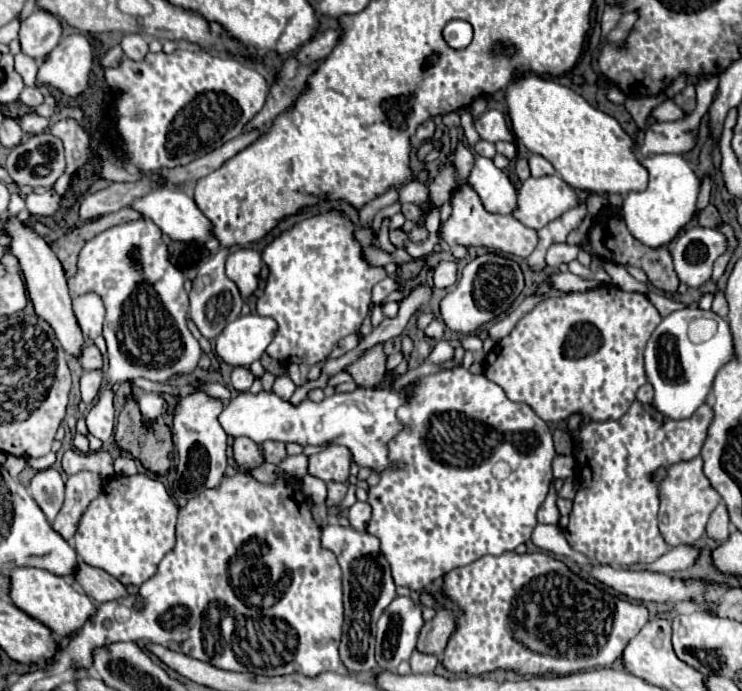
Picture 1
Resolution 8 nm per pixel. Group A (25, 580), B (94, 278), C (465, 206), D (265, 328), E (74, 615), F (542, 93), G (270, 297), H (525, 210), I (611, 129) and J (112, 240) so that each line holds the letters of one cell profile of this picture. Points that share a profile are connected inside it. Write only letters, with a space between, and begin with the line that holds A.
A E
B J
C
D
F I
G
H

